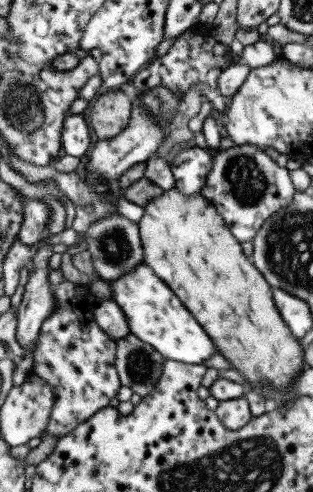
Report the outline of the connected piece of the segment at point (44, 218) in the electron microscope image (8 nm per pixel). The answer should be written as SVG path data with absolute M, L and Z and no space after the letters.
M21 195L24 201L24 221L18 234L20 242L31 247L39 240L46 237L46 224L52 219L52 209L50 206L36 201L32 197Z

